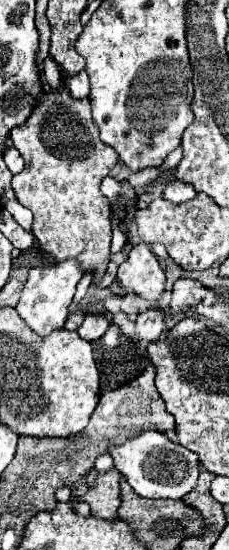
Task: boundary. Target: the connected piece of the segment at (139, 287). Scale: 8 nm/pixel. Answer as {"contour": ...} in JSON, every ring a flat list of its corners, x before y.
{"contour":[[147,244,129,250,129,258,119,266,117,280,149,302,157,302,165,292,165,272]]}

